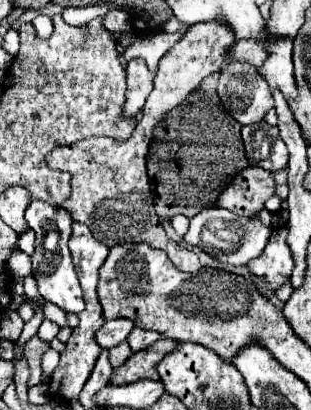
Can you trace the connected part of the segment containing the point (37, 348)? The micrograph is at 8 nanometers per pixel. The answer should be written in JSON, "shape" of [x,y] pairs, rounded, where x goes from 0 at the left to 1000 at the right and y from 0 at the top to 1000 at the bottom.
{"shape":[[[106,822],[87,846],[80,846],[80,871],[93,880],[93,895],[100,895],[100,915],[93,915],[93,929],[87,929],[87,944],[106,944],[106,939],[125,939],[132,934],[132,866],[158,851],[164,841],[132,832],[125,822]]]}

